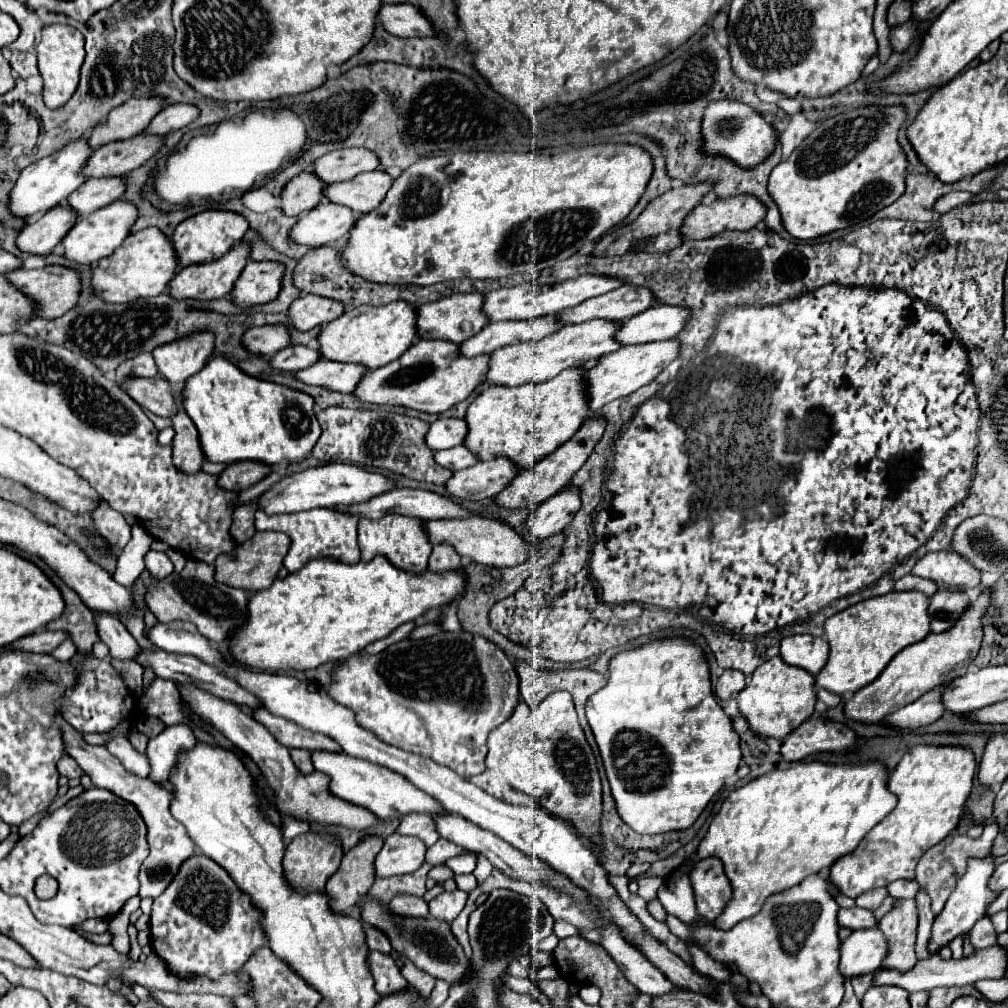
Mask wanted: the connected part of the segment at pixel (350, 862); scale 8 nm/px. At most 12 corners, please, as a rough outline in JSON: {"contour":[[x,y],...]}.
{"contour":[[363,837],[343,855],[325,893],[347,913],[375,881],[383,837]]}

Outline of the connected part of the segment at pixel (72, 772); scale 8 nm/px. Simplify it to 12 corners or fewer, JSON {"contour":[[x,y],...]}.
{"contour":[[61,757],[57,769],[69,779],[79,779],[83,771],[71,757]]}

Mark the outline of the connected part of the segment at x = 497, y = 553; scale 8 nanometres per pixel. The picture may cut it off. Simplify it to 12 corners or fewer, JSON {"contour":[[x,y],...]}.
{"contour":[[483,517],[423,521],[429,543],[491,567],[531,555],[509,525]]}

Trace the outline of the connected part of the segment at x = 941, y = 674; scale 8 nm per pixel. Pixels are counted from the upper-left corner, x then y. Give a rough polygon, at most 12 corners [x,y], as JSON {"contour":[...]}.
{"contour":[[989,591],[945,633],[905,647],[849,695],[851,721],[879,723],[967,671]]}

